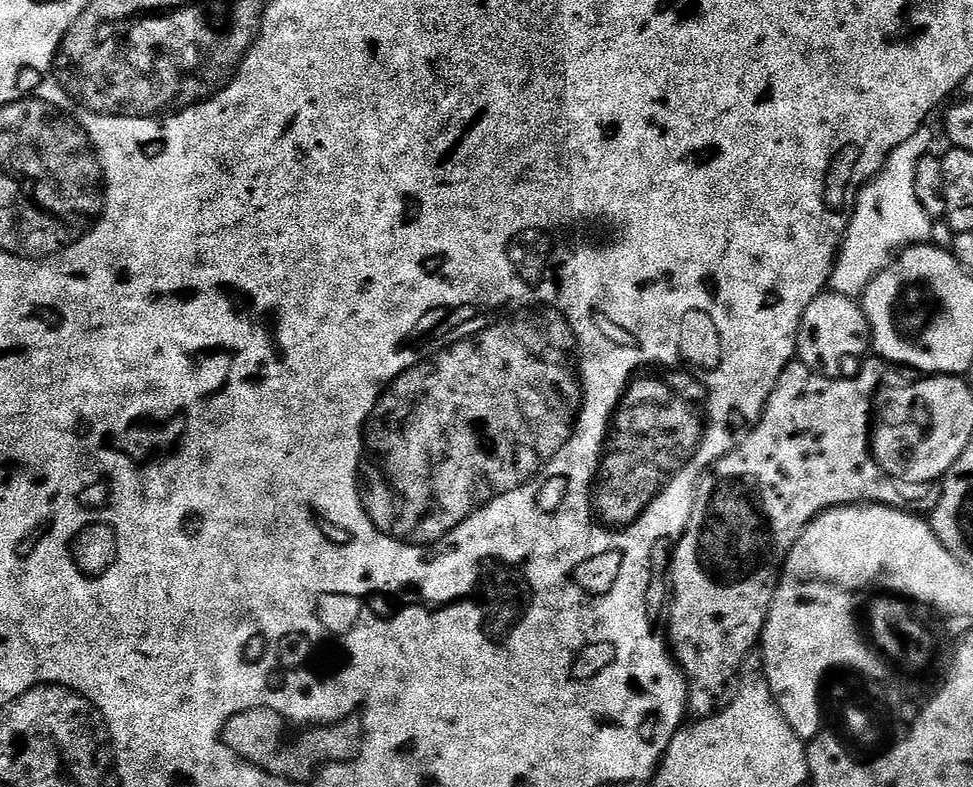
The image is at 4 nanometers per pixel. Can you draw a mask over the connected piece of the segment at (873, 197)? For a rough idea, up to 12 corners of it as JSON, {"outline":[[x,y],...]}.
{"outline":[[919,128],[856,196],[831,291],[863,297],[934,222],[914,195]]}

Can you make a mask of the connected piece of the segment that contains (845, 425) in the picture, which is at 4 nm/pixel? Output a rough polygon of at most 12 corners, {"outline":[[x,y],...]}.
{"outline":[[782,370],[699,477],[667,647],[713,715],[788,551],[852,504],[930,514],[872,458],[879,374]]}

